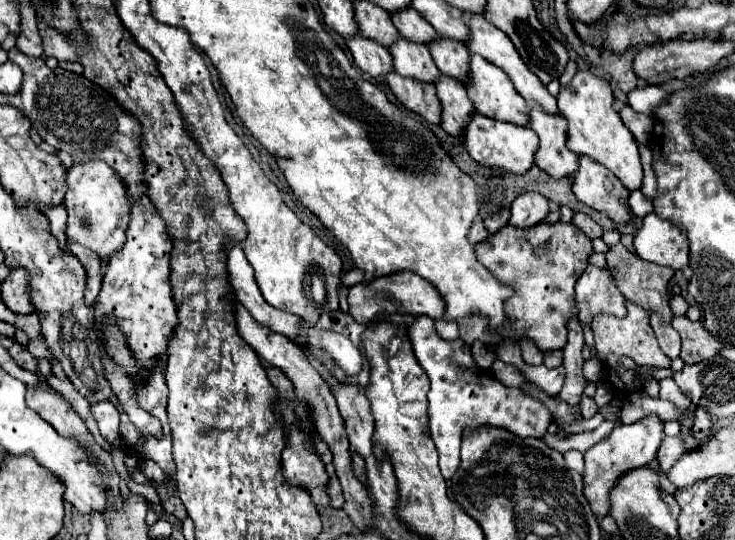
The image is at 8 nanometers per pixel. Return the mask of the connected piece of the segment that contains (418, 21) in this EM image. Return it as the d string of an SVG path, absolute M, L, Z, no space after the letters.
M415 9L397 11L395 15L391 15L391 19L393 19L393 25L399 29L399 33L405 39L413 39L413 43L427 45L431 39L437 37L435 29Z

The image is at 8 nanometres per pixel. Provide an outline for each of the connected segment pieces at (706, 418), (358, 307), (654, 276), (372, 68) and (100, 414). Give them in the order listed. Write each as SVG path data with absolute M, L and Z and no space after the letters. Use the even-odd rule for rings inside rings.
M697 407L697 417L695 417L695 425L693 425L693 435L695 435L695 439L697 439L697 441L709 439L709 435L711 435L709 427L711 427L711 415L707 415L705 409Z
M413 271L393 273L387 277L373 279L371 283L353 285L349 289L349 315L353 315L353 319L359 323L369 323L379 313L397 313L397 311L403 311L407 315L427 315L431 319L443 319L445 303L443 303L443 297L439 295L439 291L435 291L435 287L431 287L431 283L427 283ZM391 297L399 301L399 307L389 301Z
M617 243L615 247L611 247L611 251L607 253L607 263L613 269L613 281L619 287L619 291L629 299L639 303L639 307L643 307L645 311L649 311L649 323L655 331L657 343L661 347L661 351L669 357L675 359L679 357L679 349L681 349L681 339L679 335L673 331L671 327L671 319L673 319L673 311L669 307L669 281L673 277L673 269L669 267L657 267L653 263L641 261L637 255L629 253L621 243ZM643 269L645 269L645 279L643 279Z
M355 35L355 37L347 39L347 47L353 55L355 65L361 71L369 73L373 79L381 79L393 71L391 53L385 47L381 47L379 43L365 39L361 35Z
M109 401L93 403L91 413L97 419L101 435L105 437L105 441L113 443L119 437L119 411L115 409L115 405Z

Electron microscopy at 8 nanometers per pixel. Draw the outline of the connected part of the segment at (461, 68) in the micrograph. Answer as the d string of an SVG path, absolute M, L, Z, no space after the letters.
M437 39L429 43L429 51L433 55L435 65L443 75L451 75L455 81L467 79L467 63L471 53L465 45L453 41L453 39Z

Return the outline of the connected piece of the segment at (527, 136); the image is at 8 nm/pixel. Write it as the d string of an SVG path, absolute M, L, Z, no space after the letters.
M475 113L471 117L471 123L465 129L465 147L467 147L469 155L483 167L505 169L509 173L525 175L535 165L533 159L535 159L535 151L539 147L539 139L537 139L535 131L529 127L495 121L495 119Z

